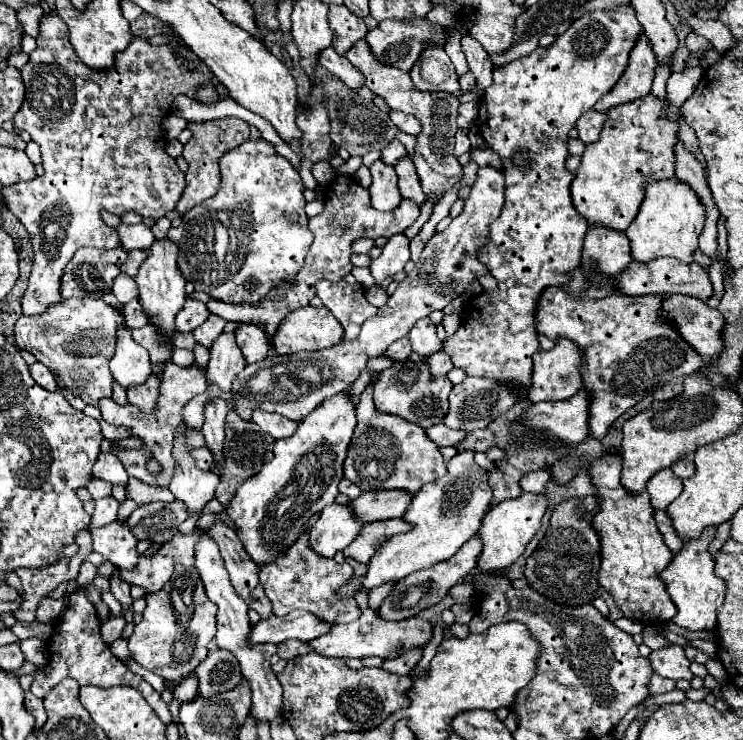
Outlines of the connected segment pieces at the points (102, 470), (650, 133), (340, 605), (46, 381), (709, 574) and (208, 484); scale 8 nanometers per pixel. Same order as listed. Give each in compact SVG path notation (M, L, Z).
M113 453L99 455L99 459L93 465L93 477L107 481L111 485L123 485L123 487L127 487L127 481L129 481L129 475L123 469L119 457L115 457Z
M647 95L637 103L625 103L625 107L613 107L601 139L585 147L581 165L571 181L571 201L575 211L587 219L589 227L627 231L639 213L645 185L675 175L673 143L677 141L679 125L663 119L665 107L667 101L659 101L653 95Z
M307 539L295 541L285 557L277 559L277 563L271 563L269 567L265 565L259 571L265 595L273 603L273 615L281 617L289 611L303 609L327 623L349 623L359 619L361 611L353 599L337 599L337 587L347 583L351 575L353 567L349 563L337 563L335 559L317 559L317 555L309 555Z
M33 363L31 367L31 377L33 377L33 381L39 385L39 387L43 387L43 389L47 389L47 391L57 391L57 383L55 383L55 379L53 379L53 373L43 365L43 363Z
M715 527L705 531L705 539L693 539L693 543L685 543L681 553L677 553L671 565L661 573L663 583L677 607L677 615L671 619L675 625L687 631L707 631L717 625L717 609L725 599L725 583L713 575L715 559L709 555L707 545L715 537Z
M185 429L185 435L177 439L177 451L173 451L173 455L177 455L177 471L169 491L175 495L175 499L185 503L189 515L199 515L215 497L219 477L195 467L195 461L189 459L189 449L193 447L203 447L203 435L199 431Z

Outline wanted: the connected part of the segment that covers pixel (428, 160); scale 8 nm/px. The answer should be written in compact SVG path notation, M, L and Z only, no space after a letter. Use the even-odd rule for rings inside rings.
M359 39L345 55L351 65L363 73L365 77L365 85L381 95L387 105L395 111L403 111L403 113L411 113L411 115L417 115L417 119L421 119L425 131L421 131L421 135L417 137L417 147L415 147L415 157L413 157L413 163L415 163L415 169L417 169L417 175L421 179L421 187L425 191L427 197L435 197L441 199L441 195L451 189L459 179L461 179L461 163L453 157L453 147L455 147L455 133L457 133L457 107L459 107L459 101L457 97L451 97L451 95L445 95L445 93L429 93L429 91L419 91L413 81L411 81L411 75L397 69L397 67L391 67L391 65L385 65L381 63L369 49L367 41L365 39Z

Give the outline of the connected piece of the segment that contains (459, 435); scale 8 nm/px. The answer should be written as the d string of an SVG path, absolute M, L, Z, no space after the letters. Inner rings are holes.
M443 423L429 427L425 433L427 433L427 437L429 437L433 443L437 443L439 447L443 447L443 445L457 445L457 443L465 437L463 431L453 431L453 429L445 427Z

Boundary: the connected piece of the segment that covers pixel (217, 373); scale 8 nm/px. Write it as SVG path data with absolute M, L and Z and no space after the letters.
M221 333L211 347L207 381L219 385L223 391L229 391L229 383L233 381L233 375L237 375L237 371L241 371L243 365L245 361L241 359L241 349L235 343L235 335Z

